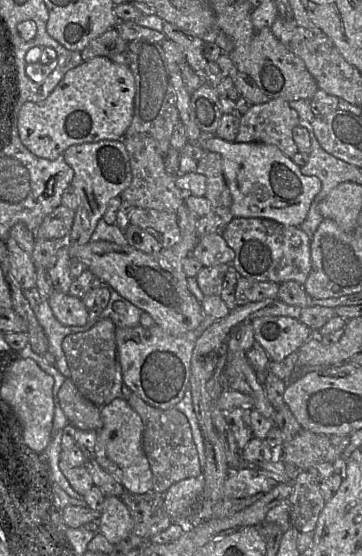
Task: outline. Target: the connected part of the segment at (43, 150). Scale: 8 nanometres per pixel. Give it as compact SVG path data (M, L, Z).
M94 57L69 70L43 101L26 102L18 113L22 144L34 155L55 160L72 145L122 140L129 127L135 98L135 79L130 68L107 57Z

